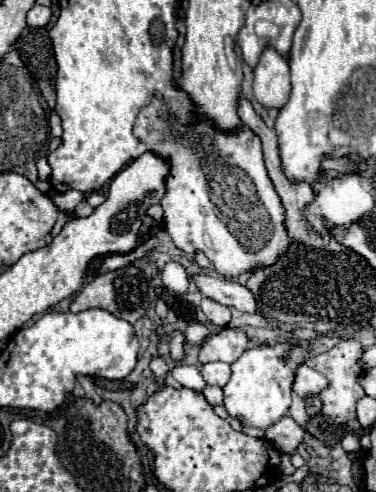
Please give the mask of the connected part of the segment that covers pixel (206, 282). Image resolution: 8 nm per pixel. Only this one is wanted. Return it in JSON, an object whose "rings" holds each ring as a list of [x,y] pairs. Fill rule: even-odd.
{"rings":[[[202,274],[202,276],[196,276],[194,282],[196,282],[198,290],[200,290],[204,296],[208,296],[208,298],[224,304],[224,306],[236,308],[236,310],[246,312],[246,314],[256,314],[256,312],[260,312],[254,296],[252,296],[252,292],[250,292],[246,286],[238,284],[236,280],[212,278],[212,276],[204,276],[204,274]]]}

